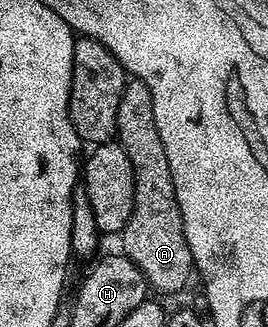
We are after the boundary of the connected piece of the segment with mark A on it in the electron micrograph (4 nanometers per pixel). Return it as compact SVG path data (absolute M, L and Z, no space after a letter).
M131 77L120 96L120 108L116 112L118 132L116 141L124 148L128 160L132 160L134 173L134 207L128 224L120 235L121 253L140 268L146 278L146 285L151 291L159 290L162 294L174 294L195 273L194 257L188 248L188 240L184 236L184 220L180 212L180 204L176 200L176 192L172 184L172 168L168 168L168 156L164 152L164 144L160 140L160 132L156 132L156 116L152 112L152 92L148 92L148 84Z

